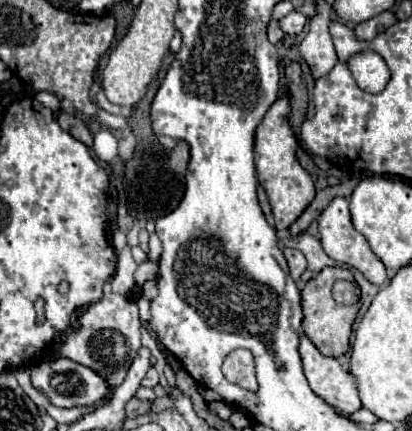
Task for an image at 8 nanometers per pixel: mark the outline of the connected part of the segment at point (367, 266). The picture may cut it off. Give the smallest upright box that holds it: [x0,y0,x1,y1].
[319,197,387,285]

